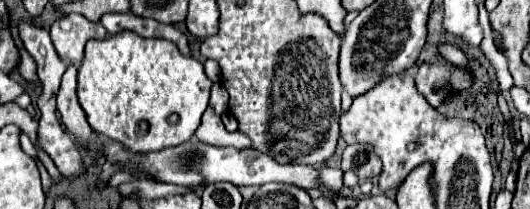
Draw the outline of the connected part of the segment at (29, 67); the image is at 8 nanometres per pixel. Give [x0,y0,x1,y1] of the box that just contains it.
[19,50,37,82]

